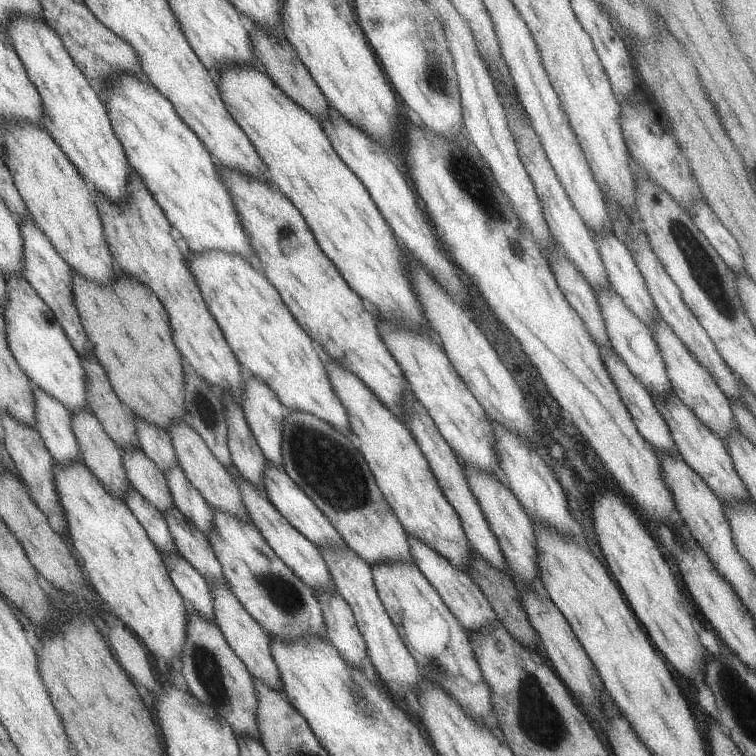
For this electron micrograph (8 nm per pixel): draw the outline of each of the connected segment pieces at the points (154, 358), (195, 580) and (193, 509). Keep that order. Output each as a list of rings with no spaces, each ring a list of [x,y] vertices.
[[[73,272],[73,301],[82,326],[92,343],[91,354],[104,367],[118,398],[134,416],[167,432],[174,421],[184,421],[185,390],[182,356],[172,340],[168,315],[160,300],[132,278],[99,285]]]
[[[179,553],[163,554],[169,577],[186,602],[188,612],[215,622],[208,580]]]
[[[179,465],[165,470],[165,479],[173,500],[173,506],[183,512],[187,520],[192,522],[198,530],[201,530],[203,535],[207,536],[213,525],[211,506],[192,486]]]

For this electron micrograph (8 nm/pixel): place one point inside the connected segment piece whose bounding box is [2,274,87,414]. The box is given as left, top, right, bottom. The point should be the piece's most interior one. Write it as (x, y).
(41, 348)

